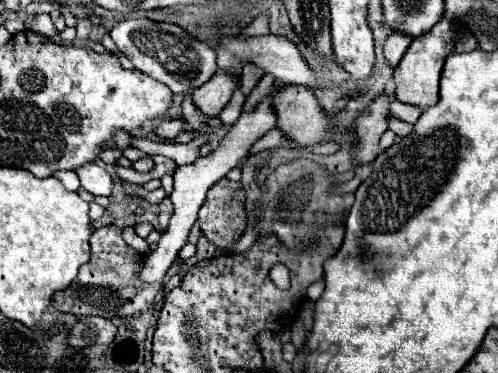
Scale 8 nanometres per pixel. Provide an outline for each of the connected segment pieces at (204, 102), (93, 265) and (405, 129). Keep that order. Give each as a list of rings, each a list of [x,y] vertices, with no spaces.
[[[220,70],[212,80],[194,90],[194,104],[202,110],[206,118],[218,118],[222,108],[230,102],[234,88],[234,80]]]
[[[96,228],[90,236],[90,250],[92,258],[84,266],[80,266],[76,280],[64,292],[56,292],[54,304],[58,310],[70,312],[78,318],[96,314],[112,320],[114,316],[136,316],[152,308],[156,294],[162,290],[162,284],[146,284],[138,278],[144,256],[124,242],[120,228]]]
[[[394,117],[388,118],[388,128],[400,138],[408,136],[413,131],[413,125],[402,122]]]

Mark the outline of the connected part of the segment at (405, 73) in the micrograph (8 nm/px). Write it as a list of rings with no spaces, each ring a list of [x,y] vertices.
[[[448,20],[438,22],[430,32],[412,40],[410,48],[402,56],[400,64],[394,68],[394,82],[396,82],[396,100],[420,108],[430,108],[438,102],[438,82],[442,74],[442,66],[448,54],[470,52],[478,48],[476,38],[472,32],[460,24],[452,24]]]

